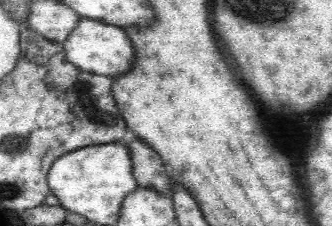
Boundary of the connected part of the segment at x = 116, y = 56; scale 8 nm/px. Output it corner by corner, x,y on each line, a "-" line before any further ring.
80,18
71,30
70,36
62,43
68,61
79,68
96,75
115,78
130,70
134,56
133,45
126,33
118,26
103,23
97,19

